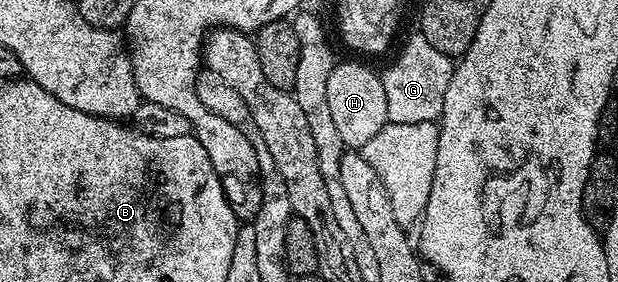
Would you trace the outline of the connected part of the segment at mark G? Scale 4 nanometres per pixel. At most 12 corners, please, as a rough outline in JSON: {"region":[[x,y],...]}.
{"region":[[413,32],[380,71],[394,126],[436,123],[454,59]]}

